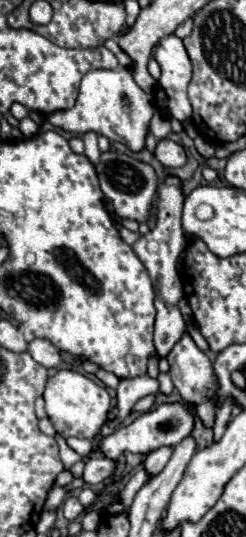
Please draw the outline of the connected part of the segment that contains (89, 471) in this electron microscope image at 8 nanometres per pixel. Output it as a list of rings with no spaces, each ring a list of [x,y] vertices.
[[[100,458],[100,460],[86,460],[86,468],[84,468],[84,476],[82,480],[86,484],[98,484],[102,482],[104,478],[108,478],[116,468],[116,462],[110,460],[110,458]]]

